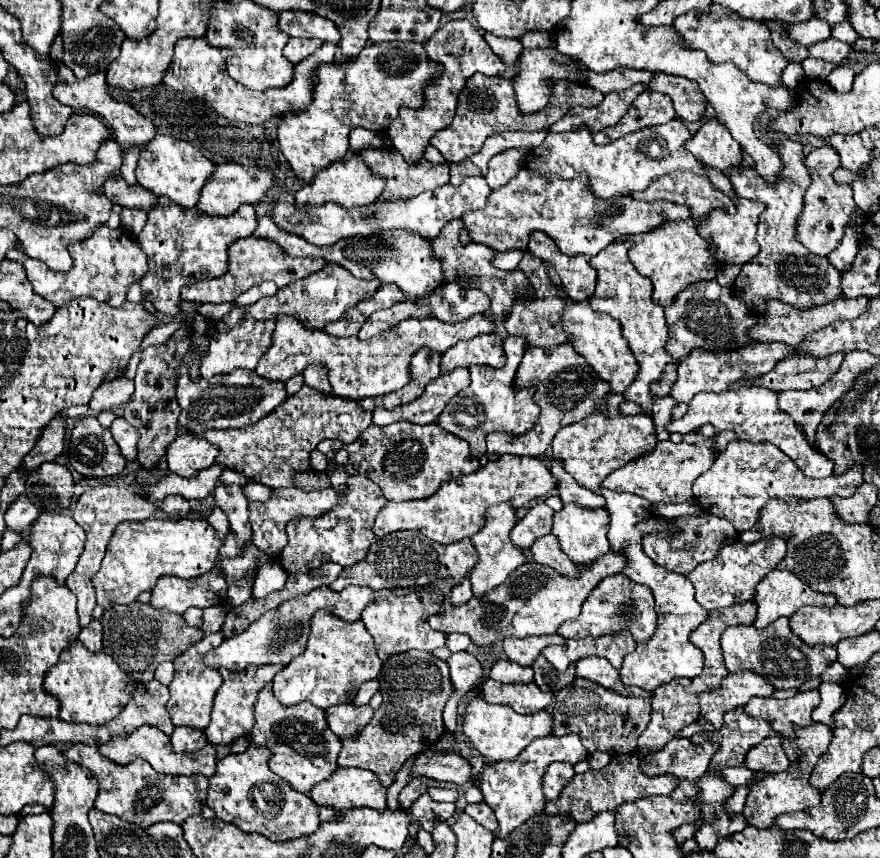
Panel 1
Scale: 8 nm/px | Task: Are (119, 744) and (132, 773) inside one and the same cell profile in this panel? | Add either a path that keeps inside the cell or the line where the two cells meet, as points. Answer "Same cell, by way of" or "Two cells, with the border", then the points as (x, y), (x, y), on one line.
Two cells, with the border (97, 748), (100, 755), (106, 756), (110, 761), (118, 765), (128, 765), (128, 763), (136, 759), (143, 759), (154, 768), (154, 771), (172, 775)

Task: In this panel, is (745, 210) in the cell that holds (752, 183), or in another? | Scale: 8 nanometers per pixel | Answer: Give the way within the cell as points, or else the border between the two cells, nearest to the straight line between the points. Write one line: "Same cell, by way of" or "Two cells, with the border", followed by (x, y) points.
Two cells, with the border (735, 196), (760, 201), (760, 203), (765, 205), (765, 211), (760, 215), (756, 233), (756, 241), (760, 246), (760, 253), (749, 263), (741, 266)

